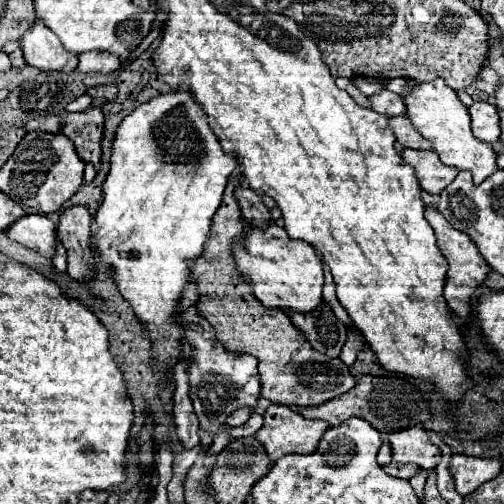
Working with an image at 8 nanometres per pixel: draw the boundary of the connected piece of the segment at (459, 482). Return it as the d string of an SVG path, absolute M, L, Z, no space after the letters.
M455 454L449 460L449 472L455 478L455 490L461 496L475 492L483 482L495 478L501 470L501 462L475 458L475 456L461 456Z

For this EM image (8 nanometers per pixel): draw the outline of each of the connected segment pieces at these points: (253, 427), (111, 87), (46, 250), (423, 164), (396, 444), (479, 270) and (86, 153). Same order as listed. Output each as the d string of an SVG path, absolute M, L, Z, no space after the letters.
M253 412L253 414L249 416L249 420L247 420L243 426L231 428L231 430L227 432L227 436L229 436L229 438L245 438L245 436L253 436L261 426L263 426L263 416L261 416L259 412Z
M101 84L101 86L93 86L87 90L89 96L93 98L105 98L105 100L113 100L117 96L117 86L115 84Z
M27 214L25 218L19 218L19 222L11 226L11 230L5 230L5 234L11 240L39 252L45 258L55 256L57 232L55 232L55 224L47 216Z
M403 150L401 158L415 168L417 178L421 182L421 188L429 194L441 194L441 190L459 174L459 170L453 170L445 166L437 152L421 152L421 150Z
M413 426L401 432L391 432L387 436L387 442L391 446L395 462L401 464L411 462L425 470L433 470L439 464L441 450L435 444L431 444L427 432L421 426Z
M427 206L425 208L425 218L431 224L431 228L437 234L437 246L441 248L443 256L449 262L449 272L447 272L447 284L445 284L445 298L449 302L449 308L461 318L467 320L471 314L471 298L475 296L475 290L485 282L489 266L483 260L483 256L479 254L477 246L471 242L471 238L467 238L467 234L461 234L459 230L455 230L439 212L437 208Z
M89 106L83 112L65 112L61 132L73 142L77 156L91 162L95 170L101 166L101 140L103 140L103 112L99 106Z

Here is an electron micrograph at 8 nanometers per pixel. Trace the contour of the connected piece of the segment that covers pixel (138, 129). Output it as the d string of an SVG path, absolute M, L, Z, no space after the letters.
M177 90L177 92L169 92L169 94L159 94L155 98L151 98L149 102L137 106L117 128L117 136L113 140L113 152L111 152L111 170L107 174L107 180L103 184L103 204L99 206L97 210L97 218L95 218L95 224L97 224L97 234L95 234L95 246L97 246L97 254L99 254L99 260L113 266L113 278L117 280L119 284L119 290L121 294L131 302L131 306L135 308L135 314L137 318L143 322L143 330L147 332L147 336L151 338L153 342L153 372L161 378L161 388L165 386L165 378L171 376L173 372L173 362L177 362L183 354L183 328L179 328L179 322L177 322L177 304L179 304L179 298L181 298L181 292L185 288L185 284L189 282L189 264L203 252L203 244L205 240L209 238L209 224L211 224L211 216L215 214L215 210L219 208L221 204L221 196L223 196L223 190L227 186L227 180L229 180L229 174L237 168L237 160L235 160L235 154L225 154L217 136L213 134L213 130L209 128L209 122L207 122L207 114L205 110L201 108L201 104L195 100L193 92L191 90Z

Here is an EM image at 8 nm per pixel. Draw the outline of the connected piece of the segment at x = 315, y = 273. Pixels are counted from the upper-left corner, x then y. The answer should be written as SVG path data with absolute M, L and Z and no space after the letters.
M271 224L267 230L247 230L241 244L235 244L235 260L245 280L251 280L255 298L271 310L291 310L307 314L321 304L323 290L323 264L313 246L297 244L287 232Z

